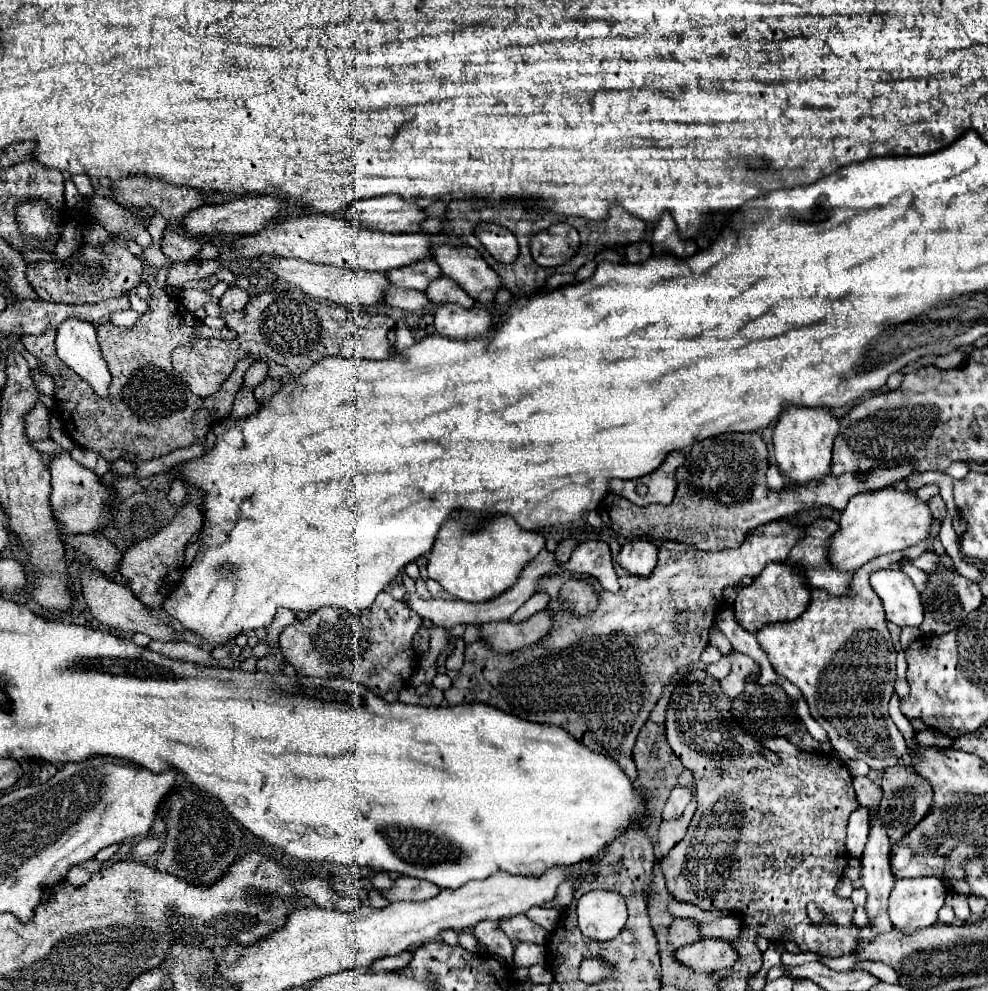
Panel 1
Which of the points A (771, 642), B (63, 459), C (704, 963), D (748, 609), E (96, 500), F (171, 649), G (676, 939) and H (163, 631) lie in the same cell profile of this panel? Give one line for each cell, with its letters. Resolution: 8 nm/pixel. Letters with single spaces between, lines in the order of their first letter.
A
B E
C
D
F
G
H

